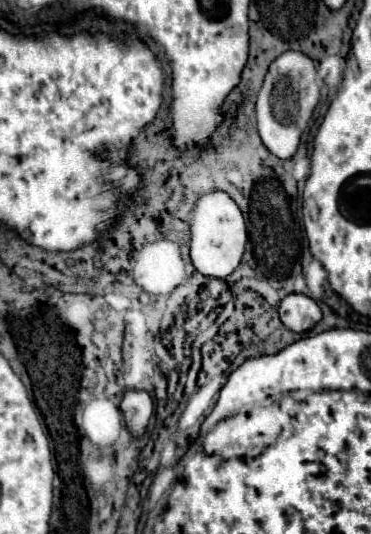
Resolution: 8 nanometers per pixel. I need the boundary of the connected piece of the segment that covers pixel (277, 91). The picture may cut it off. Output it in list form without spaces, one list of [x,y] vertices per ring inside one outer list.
[[[286,51],[276,57],[264,77],[262,89],[256,101],[256,123],[262,143],[280,159],[290,159],[300,143],[300,135],[312,117],[312,111],[320,99],[320,87],[316,81],[314,61],[302,51]]]

